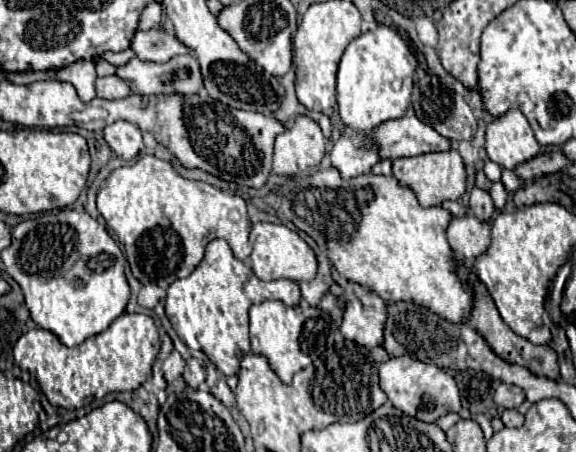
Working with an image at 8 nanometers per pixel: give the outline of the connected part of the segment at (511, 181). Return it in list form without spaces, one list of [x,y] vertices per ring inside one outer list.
[[[503,170],[501,182],[505,184],[507,192],[513,192],[513,190],[519,190],[519,188],[521,188],[521,178],[519,178],[513,170]]]

